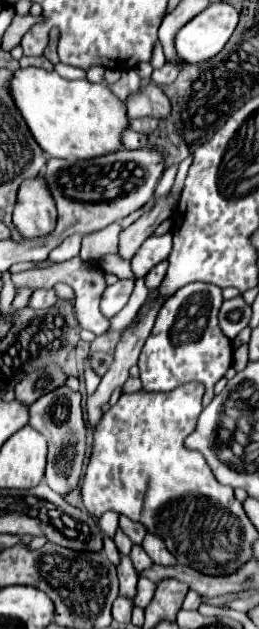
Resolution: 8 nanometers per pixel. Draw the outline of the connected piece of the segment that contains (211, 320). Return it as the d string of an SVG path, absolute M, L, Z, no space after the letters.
M193 282L179 288L163 310L139 354L139 378L147 392L167 392L187 382L201 382L205 386L203 406L213 398L213 386L225 376L233 362L233 346L217 324L217 314L223 304L221 288L207 282Z

